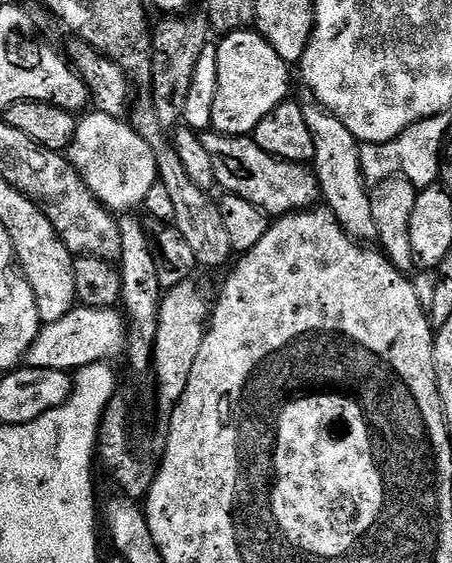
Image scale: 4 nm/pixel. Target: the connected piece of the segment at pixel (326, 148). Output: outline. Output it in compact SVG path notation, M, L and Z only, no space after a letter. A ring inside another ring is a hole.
M309 101L304 104L305 120L313 131L313 139L317 142L318 156L330 159L333 164L329 167L329 179L333 183L325 183L323 199L331 205L339 225L351 238L358 241L373 241L378 238L375 217L372 215L370 196L367 194L366 179L360 165L359 144L353 134L324 107L316 102Z

